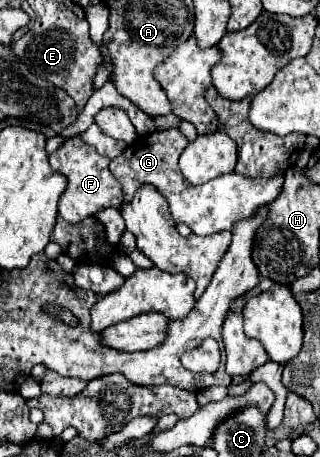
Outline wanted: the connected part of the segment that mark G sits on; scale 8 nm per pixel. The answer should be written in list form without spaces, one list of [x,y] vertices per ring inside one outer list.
[[[177,128],[163,130],[163,132],[151,132],[151,134],[139,136],[133,144],[129,144],[121,152],[121,156],[111,160],[109,168],[115,174],[115,178],[121,182],[123,204],[133,199],[135,186],[153,184],[167,198],[175,222],[187,224],[193,230],[193,234],[197,234],[197,236],[211,236],[221,230],[231,230],[231,226],[237,220],[251,216],[259,206],[269,204],[271,200],[275,200],[279,196],[281,186],[283,186],[283,174],[277,174],[271,180],[253,180],[253,178],[247,178],[241,174],[239,176],[227,174],[227,176],[219,176],[213,182],[207,182],[203,186],[191,186],[183,178],[183,174],[177,166],[177,158],[173,158],[173,154],[181,154],[187,144],[189,144],[189,140]]]

